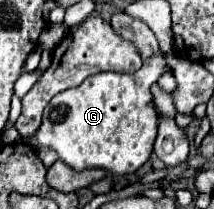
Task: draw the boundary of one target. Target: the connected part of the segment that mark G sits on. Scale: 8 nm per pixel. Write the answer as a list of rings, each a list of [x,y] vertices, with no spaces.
[[[157,53],[145,63],[138,71],[127,73],[97,73],[85,79],[79,87],[67,89],[55,95],[43,113],[43,125],[39,127],[33,145],[45,145],[75,171],[83,169],[105,169],[113,175],[129,175],[135,173],[153,153],[153,139],[157,135],[157,113],[153,107],[153,97],[149,87],[155,84],[164,72],[164,60]]]

